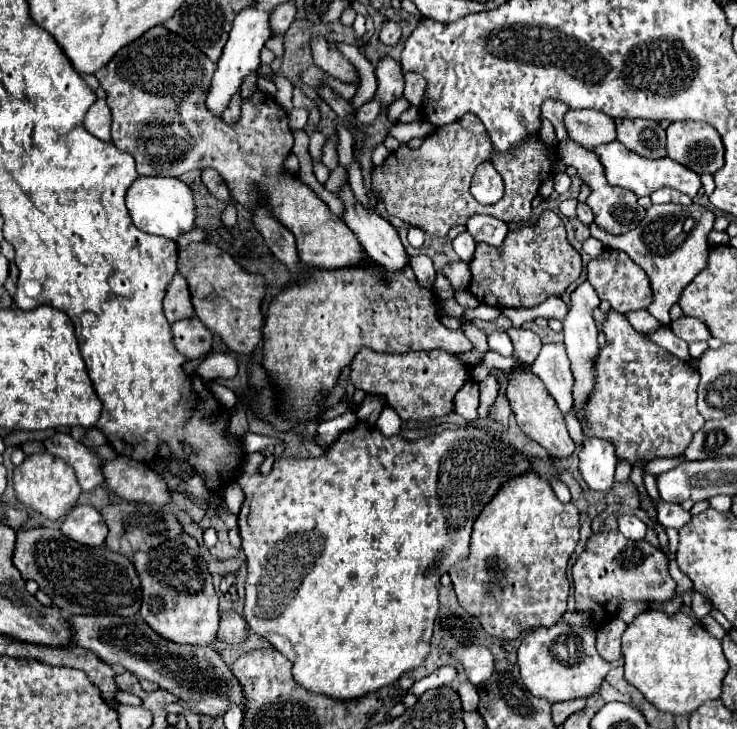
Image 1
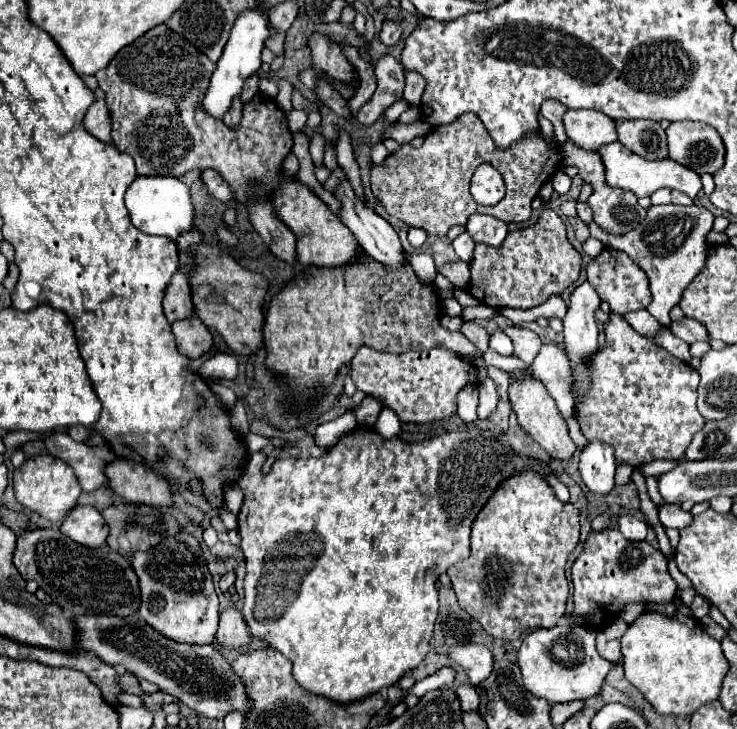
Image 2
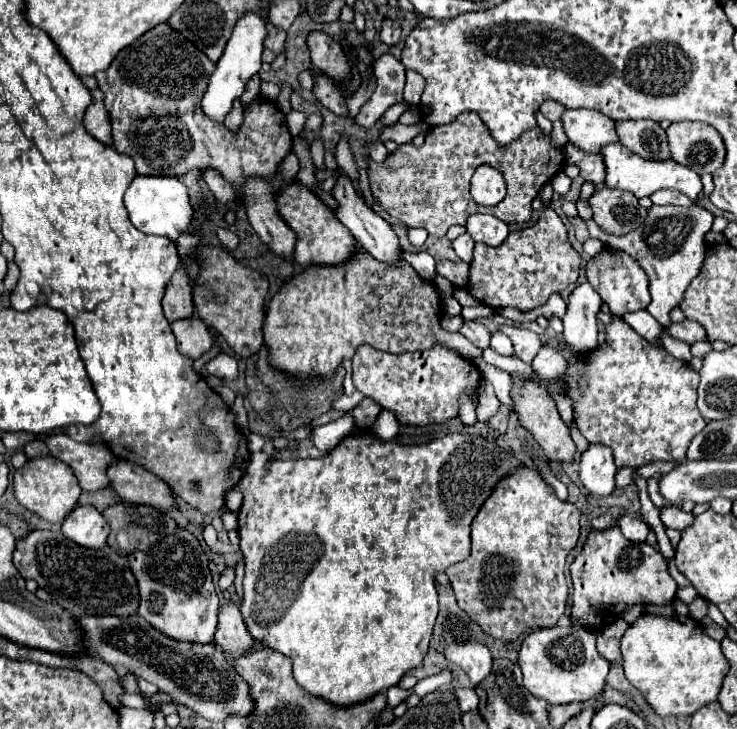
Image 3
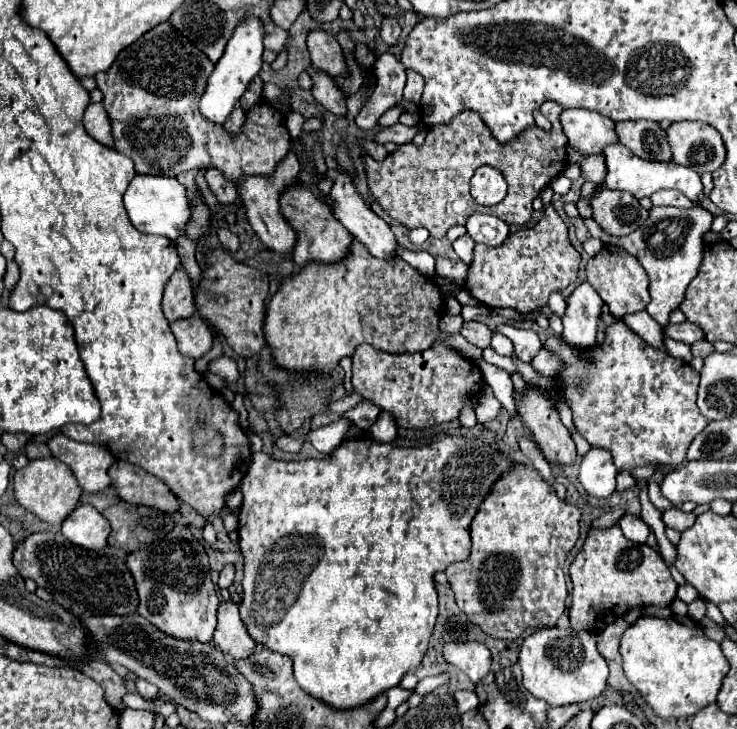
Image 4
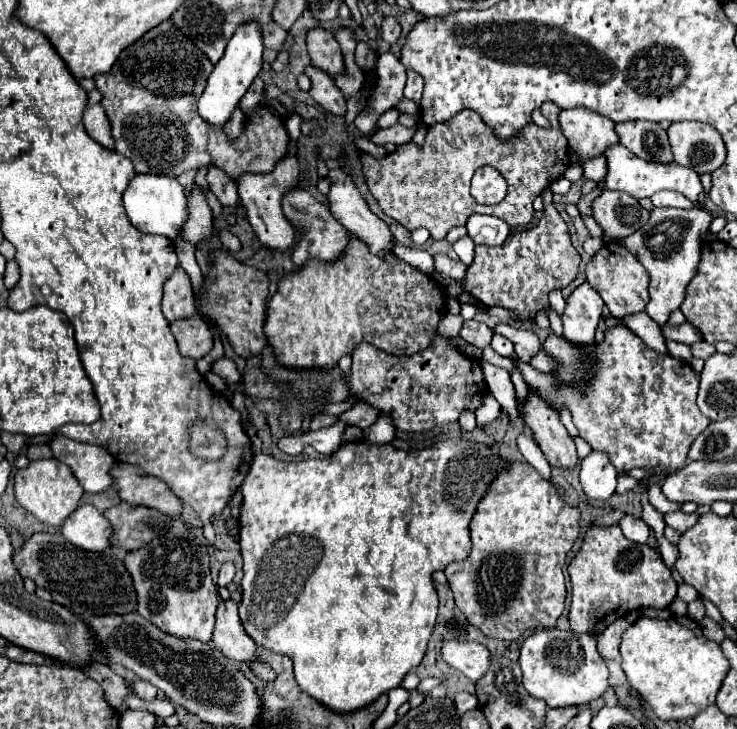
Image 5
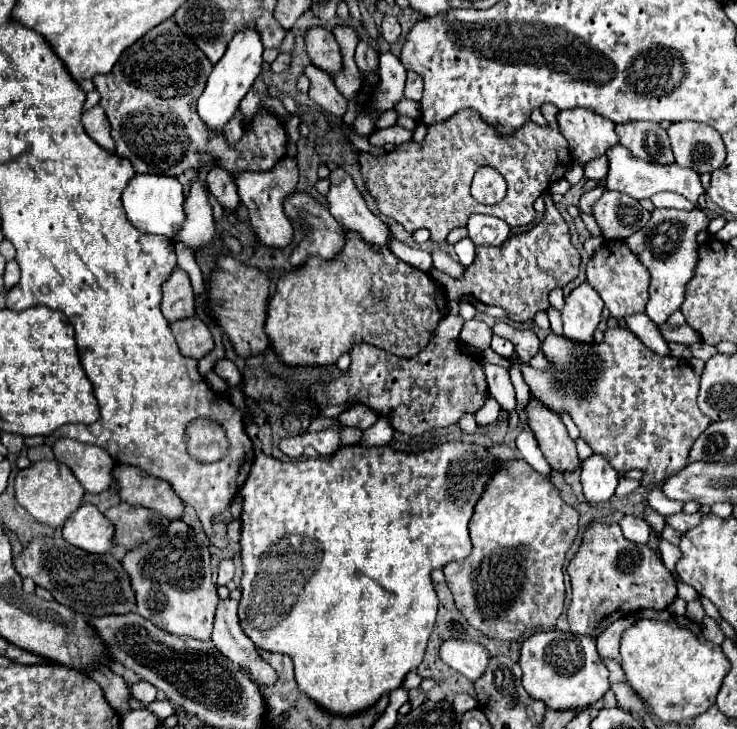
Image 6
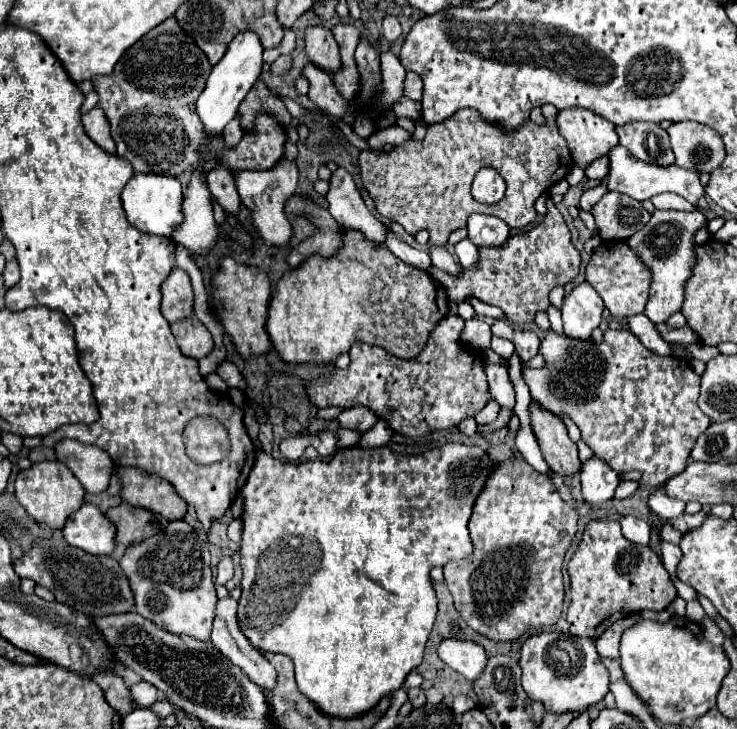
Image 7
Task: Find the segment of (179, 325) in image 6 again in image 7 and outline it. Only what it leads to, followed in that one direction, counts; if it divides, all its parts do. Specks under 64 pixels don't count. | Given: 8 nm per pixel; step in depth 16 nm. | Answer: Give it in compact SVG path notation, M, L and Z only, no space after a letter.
M196 316L174 322L172 334L174 334L174 338L176 338L184 356L200 360L214 348L212 334L208 332L208 328Z

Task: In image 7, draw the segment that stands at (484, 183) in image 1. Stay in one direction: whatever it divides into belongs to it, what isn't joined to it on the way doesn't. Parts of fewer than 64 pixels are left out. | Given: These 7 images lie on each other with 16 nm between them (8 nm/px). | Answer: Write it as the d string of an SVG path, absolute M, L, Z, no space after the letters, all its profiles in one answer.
M485 167L474 176L472 196L484 204L496 204L504 198L506 183L496 170Z

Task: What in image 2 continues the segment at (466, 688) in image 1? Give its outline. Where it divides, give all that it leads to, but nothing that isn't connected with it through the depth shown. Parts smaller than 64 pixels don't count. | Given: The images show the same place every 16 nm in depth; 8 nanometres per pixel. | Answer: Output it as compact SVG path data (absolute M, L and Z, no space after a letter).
M462 684L456 688L456 694L460 700L460 707L463 712L476 711L480 702L476 688L472 684Z

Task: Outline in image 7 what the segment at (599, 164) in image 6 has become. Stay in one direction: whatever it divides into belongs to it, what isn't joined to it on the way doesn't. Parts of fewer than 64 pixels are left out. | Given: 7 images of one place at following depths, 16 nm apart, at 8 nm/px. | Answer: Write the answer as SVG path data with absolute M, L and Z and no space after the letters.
M600 156L592 164L588 164L588 167L585 169L585 177L593 180L602 180L608 175L608 172L609 160L606 156Z

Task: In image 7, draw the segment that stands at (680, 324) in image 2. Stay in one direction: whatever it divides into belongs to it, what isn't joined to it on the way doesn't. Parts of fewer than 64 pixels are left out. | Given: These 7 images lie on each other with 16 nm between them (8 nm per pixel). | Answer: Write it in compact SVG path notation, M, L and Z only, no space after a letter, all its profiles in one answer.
M660 324L658 332L666 342L678 342L678 344L692 344L698 340L698 334L686 324L682 328L670 328L668 324Z

